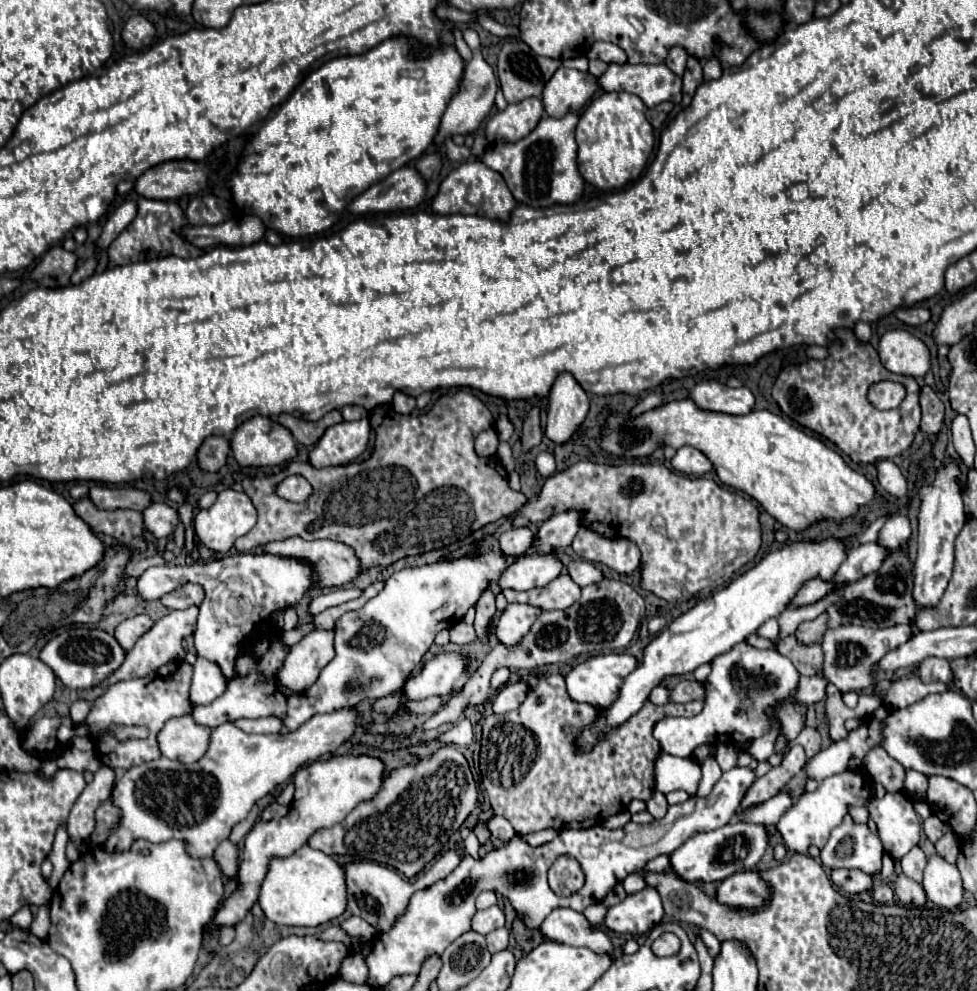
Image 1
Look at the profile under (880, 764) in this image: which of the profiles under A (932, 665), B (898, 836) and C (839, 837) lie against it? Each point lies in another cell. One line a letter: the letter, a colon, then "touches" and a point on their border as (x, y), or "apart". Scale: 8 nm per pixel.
A: apart
B: touches (895, 792)
C: apart

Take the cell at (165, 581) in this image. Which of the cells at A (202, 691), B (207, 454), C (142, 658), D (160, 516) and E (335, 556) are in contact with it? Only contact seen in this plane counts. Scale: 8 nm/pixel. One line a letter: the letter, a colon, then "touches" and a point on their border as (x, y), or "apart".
A: touches (216, 664)
B: apart
C: touches (196, 621)
D: apart
E: touches (292, 558)

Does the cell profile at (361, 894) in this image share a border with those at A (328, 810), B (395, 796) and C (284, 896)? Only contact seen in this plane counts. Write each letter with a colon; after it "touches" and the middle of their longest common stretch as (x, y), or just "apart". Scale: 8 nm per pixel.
A: apart
B: touches (386, 865)
C: touches (345, 887)

